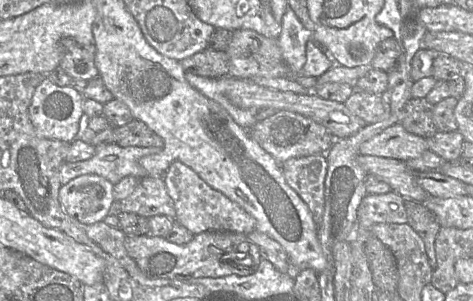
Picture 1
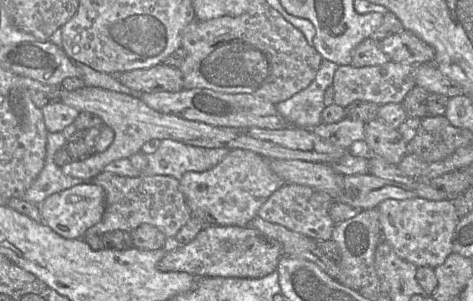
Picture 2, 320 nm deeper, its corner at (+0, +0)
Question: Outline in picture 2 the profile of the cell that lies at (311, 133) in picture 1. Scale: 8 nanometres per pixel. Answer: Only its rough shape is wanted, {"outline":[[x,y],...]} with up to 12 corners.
{"outline":[[232,149],[180,190],[205,225],[248,226],[284,184],[269,160]]}

